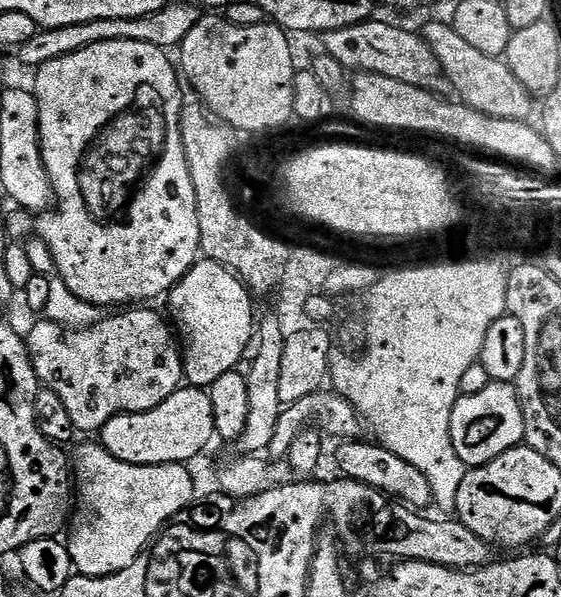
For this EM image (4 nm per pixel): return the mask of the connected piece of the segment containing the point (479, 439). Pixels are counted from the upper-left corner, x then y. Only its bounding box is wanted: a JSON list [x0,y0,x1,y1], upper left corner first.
[451,382,523,469]

